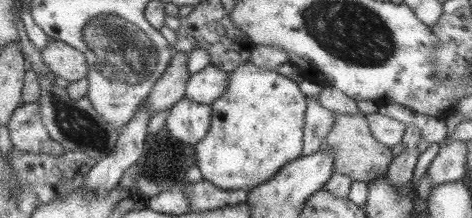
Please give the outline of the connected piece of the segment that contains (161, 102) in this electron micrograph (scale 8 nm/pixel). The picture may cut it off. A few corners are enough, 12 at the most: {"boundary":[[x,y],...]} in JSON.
{"boundary":[[174,52],[141,105],[152,116],[185,97],[188,54]]}

